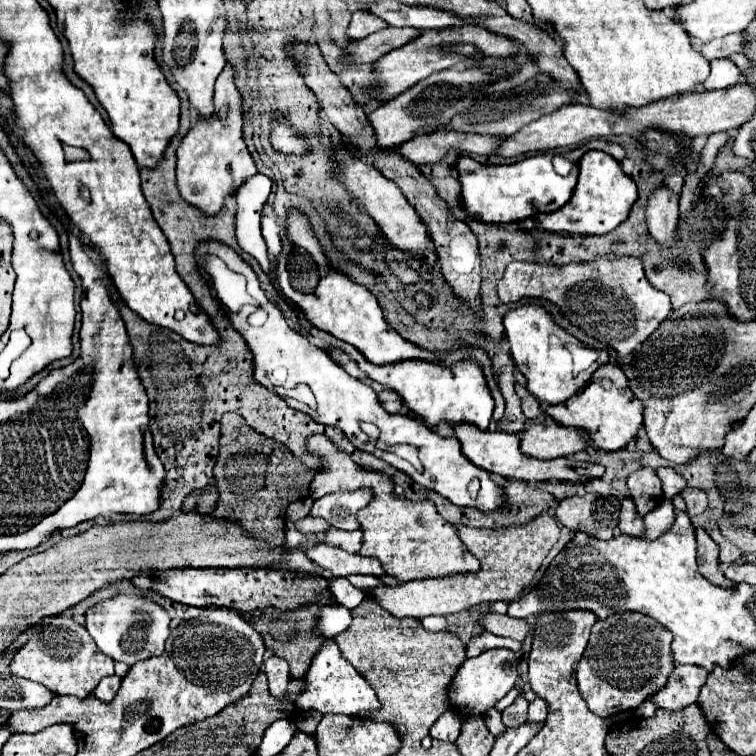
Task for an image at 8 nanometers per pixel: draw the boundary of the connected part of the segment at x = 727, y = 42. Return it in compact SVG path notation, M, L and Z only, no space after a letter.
M742 33L726 35L722 39L714 39L714 41L708 41L708 43L704 43L700 47L700 55L706 57L708 61L718 59L718 57L728 57L732 53L740 53L742 51L742 41L744 41Z

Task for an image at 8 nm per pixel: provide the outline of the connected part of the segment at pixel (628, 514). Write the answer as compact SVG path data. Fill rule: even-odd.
M630 497L622 499L618 527L626 535L634 535L634 537L642 537L644 535L644 517L640 517L636 513L636 505L634 505L634 501Z

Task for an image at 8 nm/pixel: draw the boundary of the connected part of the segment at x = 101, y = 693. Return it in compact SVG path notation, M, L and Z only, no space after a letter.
M110 675L110 677L106 677L106 679L102 679L102 681L98 683L98 687L94 689L94 695L96 695L98 699L110 701L110 699L116 695L118 687L120 687L120 677L118 677L118 675Z

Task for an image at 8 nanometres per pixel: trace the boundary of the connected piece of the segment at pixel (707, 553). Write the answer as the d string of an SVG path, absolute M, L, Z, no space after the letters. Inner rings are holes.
M696 529L696 541L698 541L698 571L712 581L718 587L726 587L732 589L734 583L728 581L722 571L720 571L720 563L718 563L718 545L712 541L712 537L708 537L708 533L704 529Z

